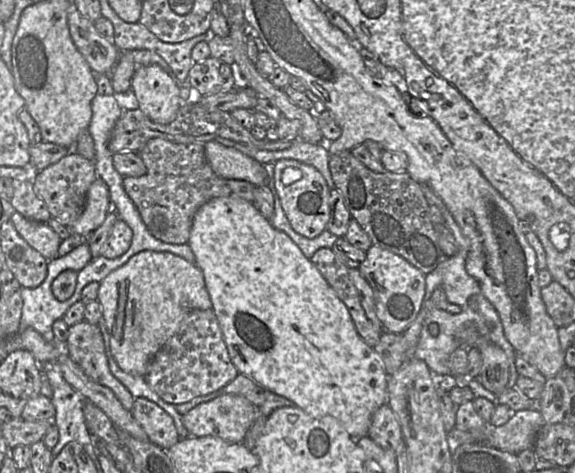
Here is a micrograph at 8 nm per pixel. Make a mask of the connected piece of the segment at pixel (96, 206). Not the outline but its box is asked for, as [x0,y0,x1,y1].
[70,177,110,235]

